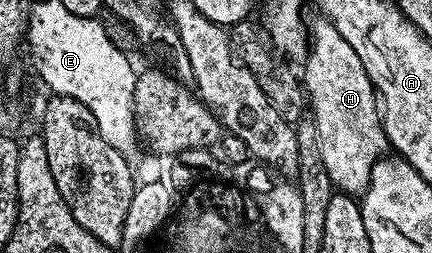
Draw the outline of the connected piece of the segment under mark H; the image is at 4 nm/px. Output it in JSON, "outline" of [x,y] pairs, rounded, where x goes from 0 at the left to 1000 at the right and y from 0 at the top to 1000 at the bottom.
{"outline":[[[755,75],[715,99],[715,190],[701,249],[699,360],[715,403],[718,458],[731,486],[734,581],[762,708],[778,751],[806,771],[838,767],[863,660],[900,589],[868,336],[836,233],[826,233],[826,202],[789,154],[789,123]]]}

